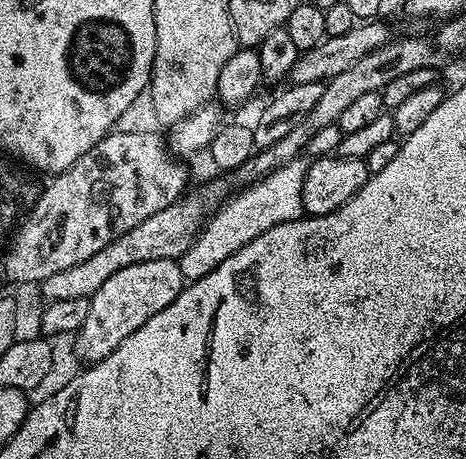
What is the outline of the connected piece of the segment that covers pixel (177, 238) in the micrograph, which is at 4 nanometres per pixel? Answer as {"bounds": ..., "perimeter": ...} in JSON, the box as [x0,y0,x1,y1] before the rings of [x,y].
{"bounds":[41,37,441,303],"perimeter":[[[399,37],[396,41],[394,38],[388,40],[386,45],[377,47],[377,51],[361,55],[361,59],[353,63],[353,67],[341,71],[341,75],[324,84],[321,100],[315,104],[313,111],[309,111],[309,115],[305,115],[301,123],[297,123],[297,127],[293,127],[293,131],[289,131],[289,135],[277,139],[277,143],[267,149],[255,151],[239,167],[226,175],[216,175],[212,181],[203,181],[196,189],[188,188],[182,197],[165,207],[165,211],[149,215],[149,219],[144,219],[143,222],[137,223],[137,227],[125,231],[125,235],[113,239],[109,247],[101,247],[97,255],[89,255],[89,259],[84,259],[74,267],[65,267],[65,271],[49,275],[49,279],[41,282],[44,297],[42,300],[50,303],[61,299],[91,298],[97,287],[103,286],[112,275],[117,275],[117,271],[123,270],[124,267],[133,267],[133,263],[149,263],[149,259],[173,261],[185,255],[185,251],[189,251],[189,247],[203,230],[208,217],[212,217],[227,202],[237,187],[252,185],[277,167],[285,167],[285,163],[297,159],[306,150],[309,139],[313,139],[313,135],[321,131],[321,127],[336,124],[341,111],[345,111],[360,95],[380,92],[393,79],[397,79],[397,75],[406,75],[409,71],[418,69],[435,69],[439,65],[438,61],[441,61],[441,54],[430,40],[427,42],[423,37]]]}

